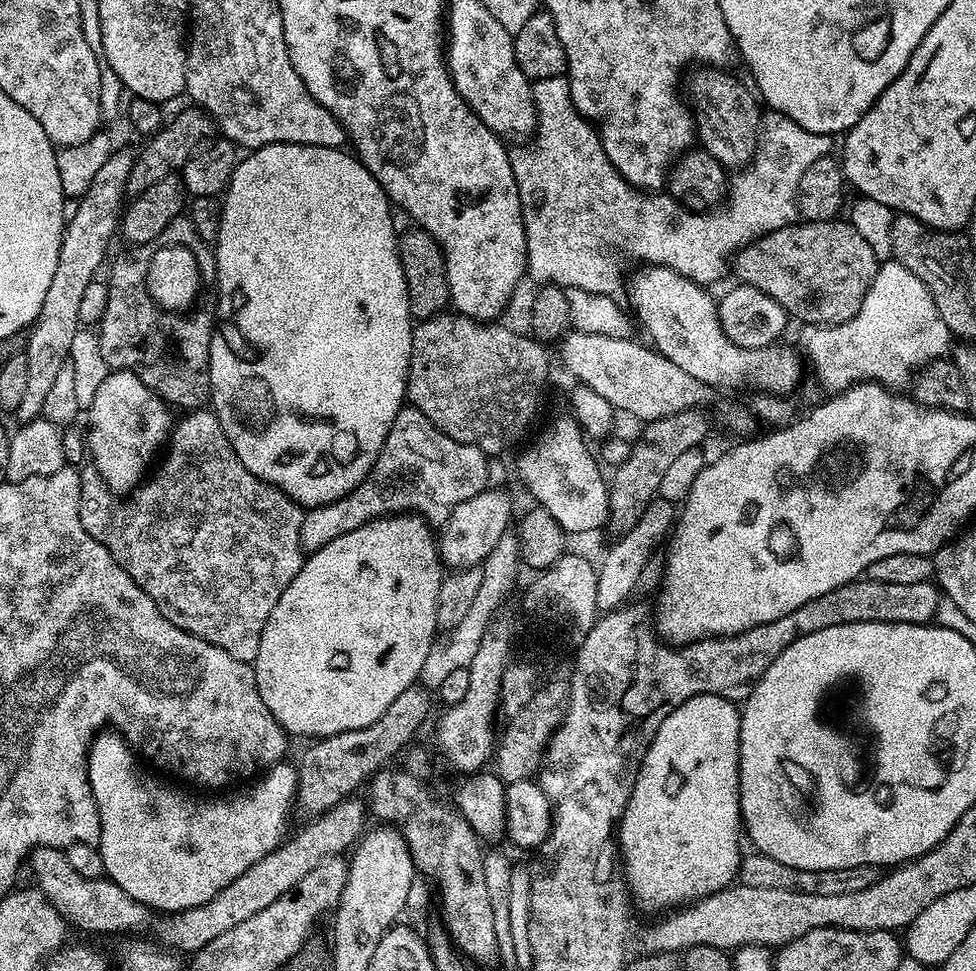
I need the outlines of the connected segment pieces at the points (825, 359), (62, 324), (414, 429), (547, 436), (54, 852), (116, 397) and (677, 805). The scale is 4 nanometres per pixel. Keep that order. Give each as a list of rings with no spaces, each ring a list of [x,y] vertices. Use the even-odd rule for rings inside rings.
[[[888,258],[885,264],[883,261],[877,267],[874,282],[866,298],[862,298],[862,306],[858,306],[858,314],[854,314],[854,318],[841,324],[806,324],[799,330],[799,347],[807,359],[808,356],[812,359],[812,372],[824,394],[844,392],[854,384],[865,382],[883,384],[893,390],[903,389],[903,384],[905,387],[921,366],[947,357],[954,340],[946,322],[942,322],[942,314],[938,314],[938,306],[934,306],[934,298],[930,298],[930,290],[926,290],[926,282],[894,258]]]
[[[117,147],[112,151],[106,162],[99,168],[90,188],[86,190],[84,196],[75,201],[76,209],[73,212],[71,209],[70,215],[67,217],[64,234],[60,237],[58,266],[54,266],[54,279],[50,281],[50,290],[46,290],[46,302],[42,302],[42,310],[38,314],[36,323],[31,325],[29,332],[32,333],[29,334],[28,344],[26,340],[26,347],[22,352],[29,365],[29,374],[28,385],[24,397],[22,397],[22,406],[18,406],[14,413],[15,419],[20,419],[20,422],[35,420],[41,415],[46,394],[52,389],[58,370],[61,369],[64,362],[69,360],[68,351],[73,345],[74,336],[82,328],[78,318],[78,306],[82,302],[82,294],[86,290],[86,286],[90,286],[90,282],[97,279],[99,272],[96,271],[99,270],[100,263],[103,262],[104,255],[108,252],[108,243],[111,242],[112,235],[114,237],[117,235],[120,227],[120,218],[126,207],[126,197],[129,195],[128,179],[133,159],[133,149]]]
[[[411,406],[400,409],[390,426],[390,434],[386,434],[386,442],[382,442],[382,450],[366,478],[358,482],[350,494],[330,502],[326,506],[309,508],[304,512],[302,526],[300,527],[300,547],[305,553],[317,552],[326,542],[338,538],[342,534],[350,534],[350,530],[358,530],[366,526],[366,522],[377,520],[383,516],[397,514],[415,514],[423,516],[432,526],[443,526],[446,518],[454,511],[454,506],[466,502],[466,498],[474,498],[474,494],[483,492],[489,487],[488,479],[489,457],[478,446],[460,444],[454,438],[438,429],[422,414],[422,410]]]
[[[566,414],[566,416],[556,416],[544,429],[540,432],[540,437],[525,450],[520,456],[520,480],[528,487],[528,492],[533,496],[535,503],[541,508],[550,510],[550,514],[554,514],[554,522],[558,522],[564,527],[565,533],[572,534],[572,532],[592,532],[595,528],[605,527],[608,521],[608,480],[606,476],[600,473],[601,465],[598,463],[597,457],[594,452],[588,449],[589,443],[586,441],[584,434],[580,429],[580,424],[572,414]]]
[[[38,846],[30,854],[35,887],[55,906],[69,925],[85,928],[88,932],[140,932],[152,924],[153,909],[148,908],[138,898],[130,898],[122,886],[112,880],[82,878],[66,862],[63,848]]]
[[[112,370],[99,386],[93,404],[86,409],[86,416],[86,443],[91,465],[102,474],[102,480],[112,492],[134,492],[149,471],[148,463],[152,459],[155,461],[168,443],[174,423],[173,409],[154,390],[150,390],[142,378],[132,372]]]
[[[721,696],[690,698],[658,726],[640,762],[634,790],[618,825],[618,856],[631,899],[646,911],[656,912],[652,914],[691,904],[737,879],[742,859],[740,713],[733,701]]]

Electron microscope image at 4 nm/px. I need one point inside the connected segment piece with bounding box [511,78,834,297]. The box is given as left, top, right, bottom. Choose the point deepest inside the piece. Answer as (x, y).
(576, 209)

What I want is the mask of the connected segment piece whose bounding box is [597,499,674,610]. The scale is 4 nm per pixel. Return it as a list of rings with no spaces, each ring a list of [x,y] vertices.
[[[661,499],[659,502],[653,502],[652,505],[644,511],[639,522],[631,525],[631,527],[625,531],[628,533],[605,554],[604,561],[599,561],[597,574],[597,606],[600,610],[619,608],[629,599],[627,596],[635,590],[636,583],[639,582],[640,575],[643,574],[644,567],[648,564],[648,555],[651,554],[652,547],[654,547],[660,539],[663,541],[665,537],[669,535],[673,524],[673,501]]]

